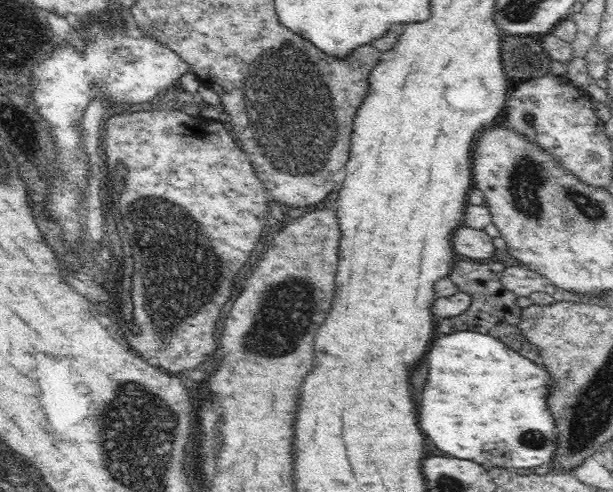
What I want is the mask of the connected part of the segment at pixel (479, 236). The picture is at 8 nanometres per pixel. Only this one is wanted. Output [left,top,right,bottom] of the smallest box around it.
[452,227,496,261]

